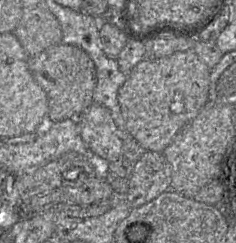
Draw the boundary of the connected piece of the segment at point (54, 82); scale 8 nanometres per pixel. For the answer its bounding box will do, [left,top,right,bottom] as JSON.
[28,43,97,122]

